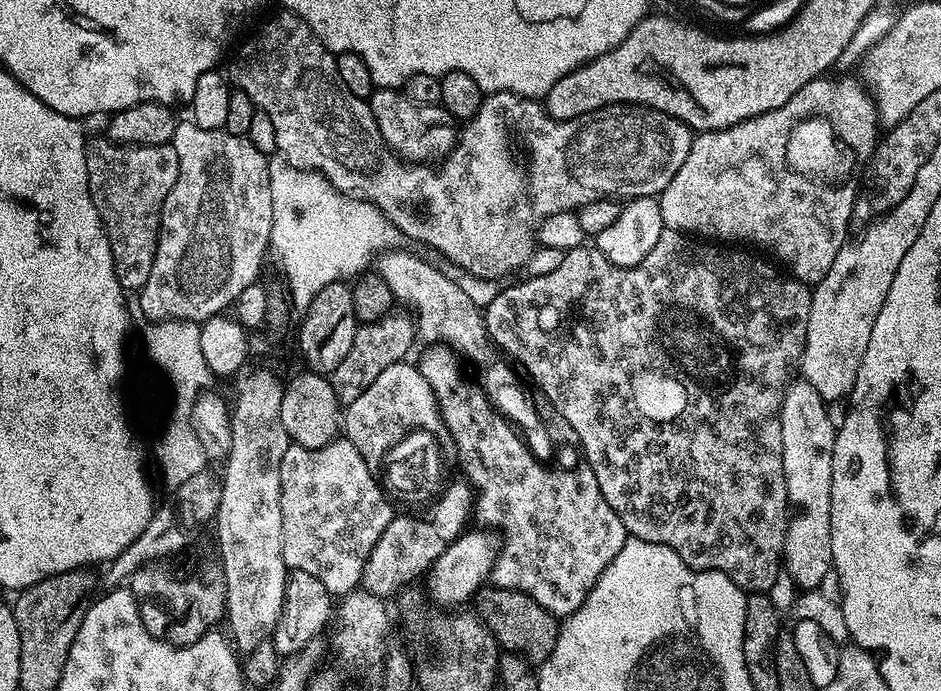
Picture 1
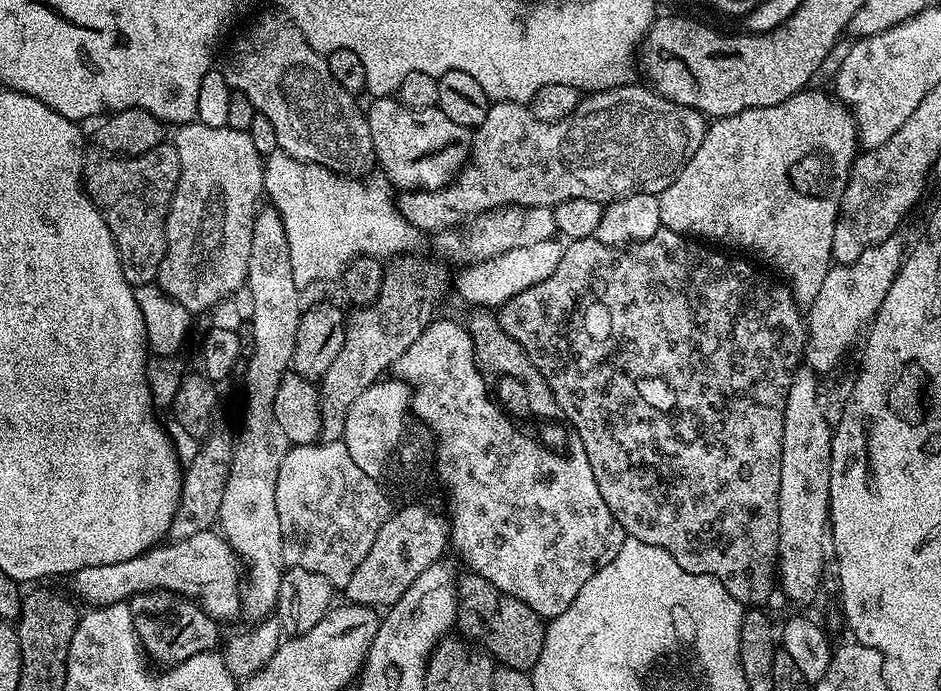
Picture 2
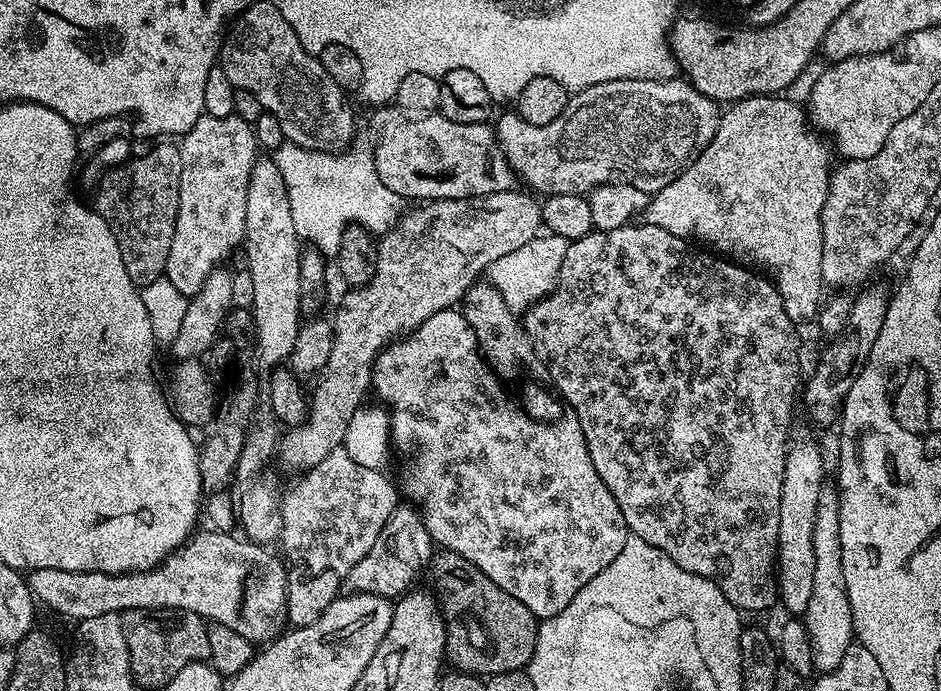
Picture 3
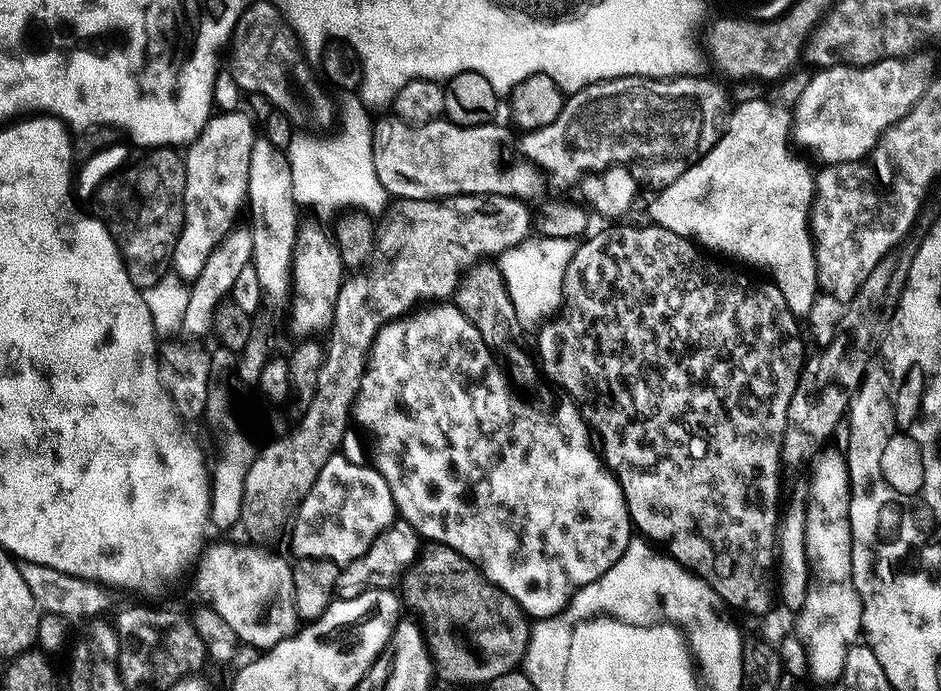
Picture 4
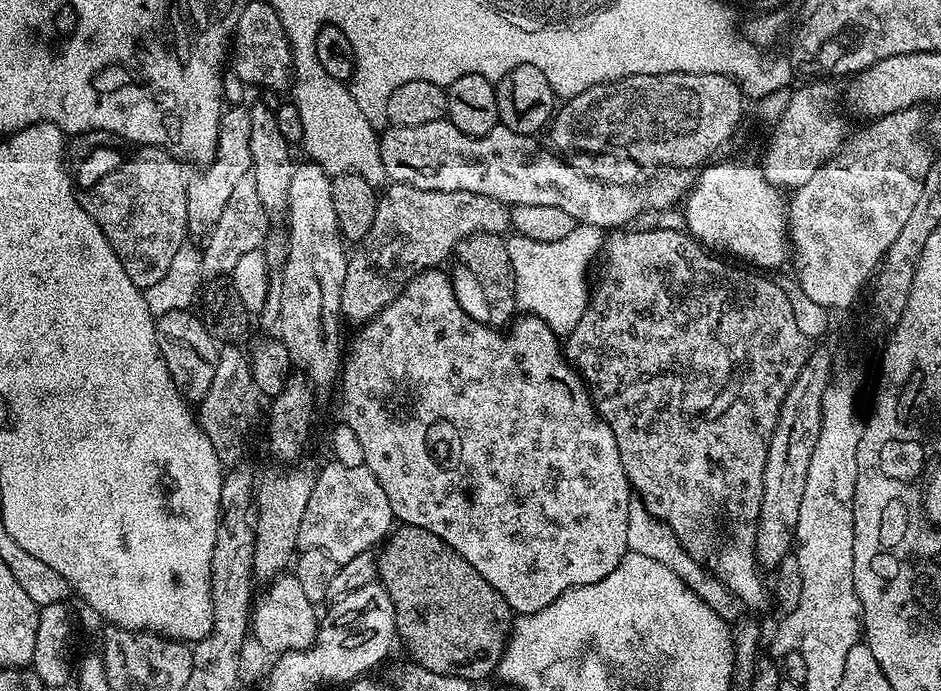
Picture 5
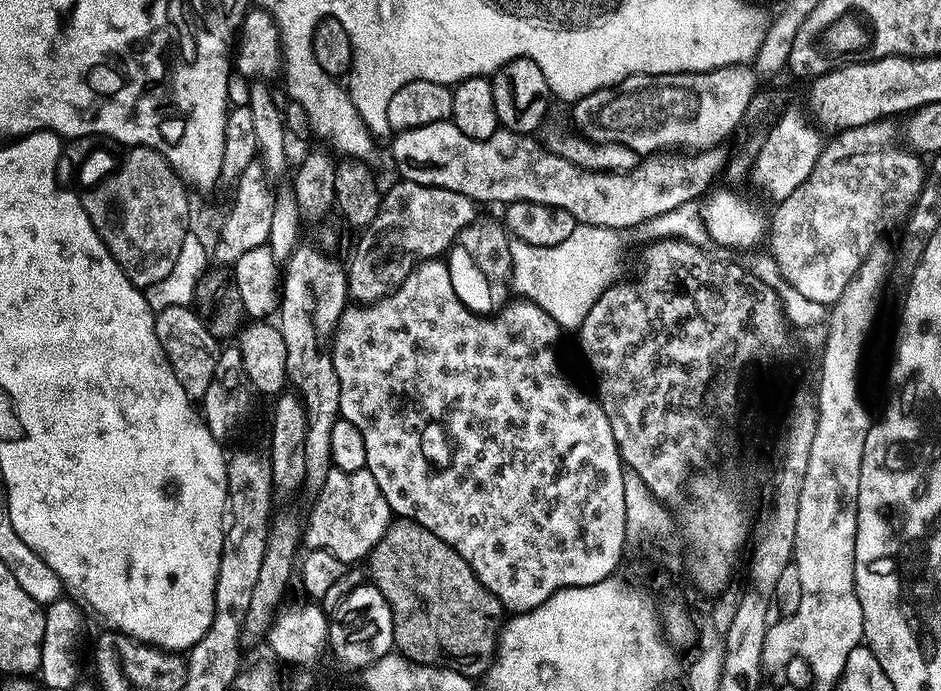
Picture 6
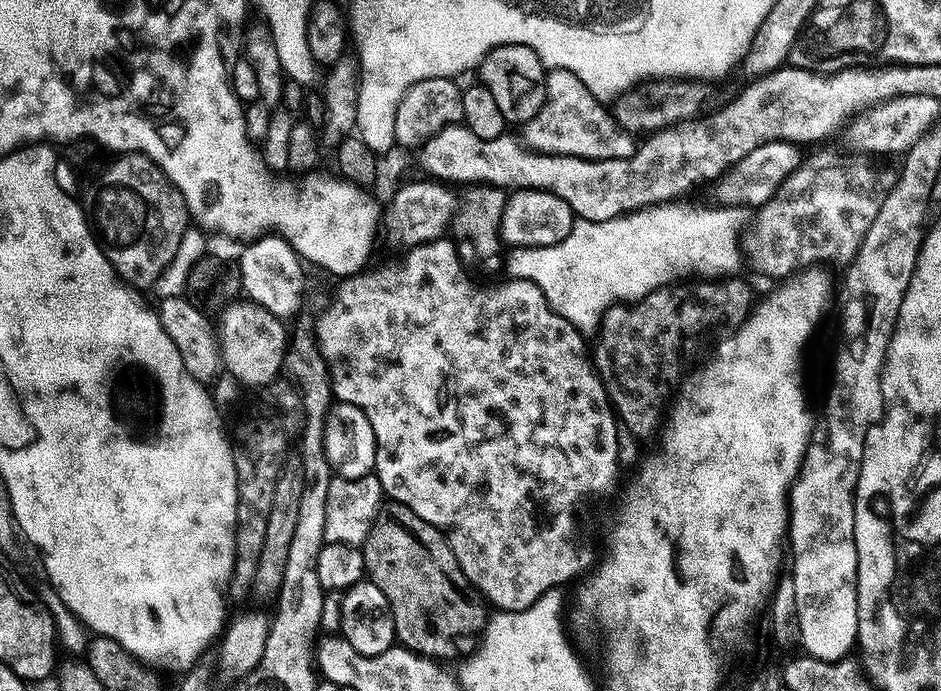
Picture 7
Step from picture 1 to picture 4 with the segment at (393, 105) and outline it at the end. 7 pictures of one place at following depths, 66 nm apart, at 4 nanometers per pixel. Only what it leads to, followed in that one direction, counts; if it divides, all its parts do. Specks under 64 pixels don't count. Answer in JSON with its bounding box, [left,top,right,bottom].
[372,118,545,202]

